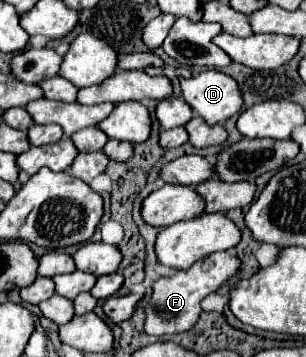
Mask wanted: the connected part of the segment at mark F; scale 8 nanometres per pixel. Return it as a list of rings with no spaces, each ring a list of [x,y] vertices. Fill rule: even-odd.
[[[218,251],[210,255],[210,261],[214,263],[208,271],[202,269],[202,261],[196,261],[190,269],[176,271],[170,277],[160,277],[152,285],[152,297],[148,305],[144,307],[144,333],[148,335],[170,335],[170,333],[184,333],[190,331],[198,317],[200,317],[200,301],[214,293],[224,281],[228,281],[240,267],[240,259],[236,255],[230,255],[228,251]]]

